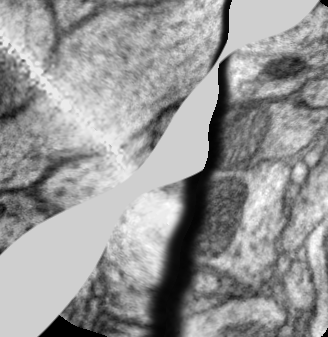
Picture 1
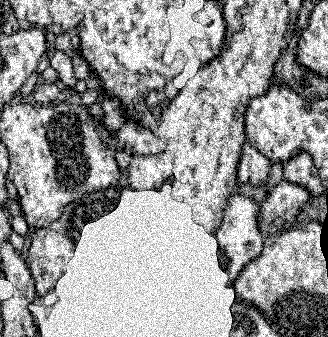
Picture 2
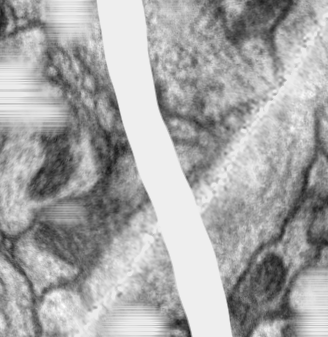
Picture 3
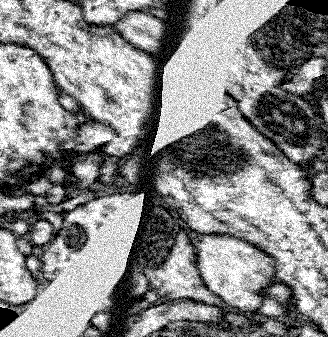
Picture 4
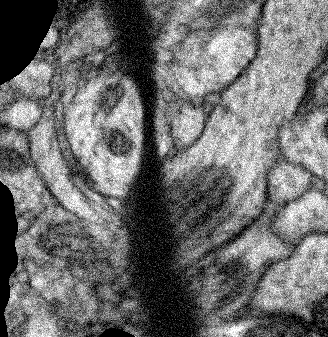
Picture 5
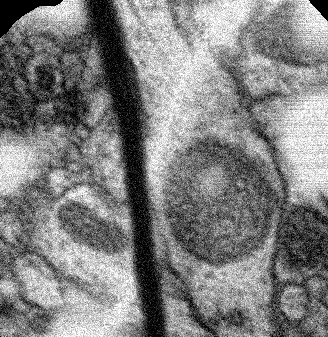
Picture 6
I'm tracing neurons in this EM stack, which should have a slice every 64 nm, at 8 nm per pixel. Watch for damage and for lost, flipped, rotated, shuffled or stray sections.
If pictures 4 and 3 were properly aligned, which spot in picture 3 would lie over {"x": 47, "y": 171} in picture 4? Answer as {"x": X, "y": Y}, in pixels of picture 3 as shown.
{"x": 104, "y": 86}

